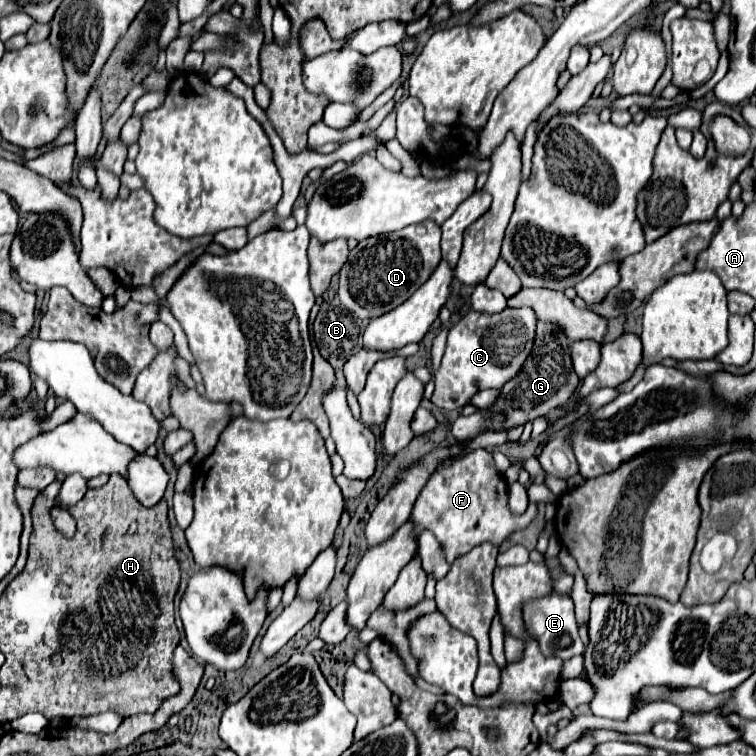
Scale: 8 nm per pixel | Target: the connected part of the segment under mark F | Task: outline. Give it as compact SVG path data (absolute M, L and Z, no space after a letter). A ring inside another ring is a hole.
M475 449L457 463L431 475L413 505L411 519L437 537L447 561L451 563L455 557L469 553L481 543L493 543L499 547L511 533L529 525L537 514L537 504L532 502L531 509L530 513L520 517L509 513L507 483L503 475L495 469L489 451Z

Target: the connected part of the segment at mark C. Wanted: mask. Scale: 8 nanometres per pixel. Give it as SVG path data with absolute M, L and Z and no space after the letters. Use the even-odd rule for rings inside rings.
M507 307L503 313L495 313L489 317L489 323L481 321L481 313L469 311L457 325L449 329L445 357L441 361L439 371L433 375L435 393L431 401L441 409L461 409L477 391L489 387L501 387L505 381L511 381L525 357L529 357L533 349L533 335L537 327L537 315L527 307ZM505 327L503 331L497 331Z

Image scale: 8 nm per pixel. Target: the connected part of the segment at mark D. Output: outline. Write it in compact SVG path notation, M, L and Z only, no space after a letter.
M433 221L409 225L401 231L363 239L351 249L347 263L341 269L339 299L359 319L373 319L399 303L407 301L435 271L441 261L441 227Z

